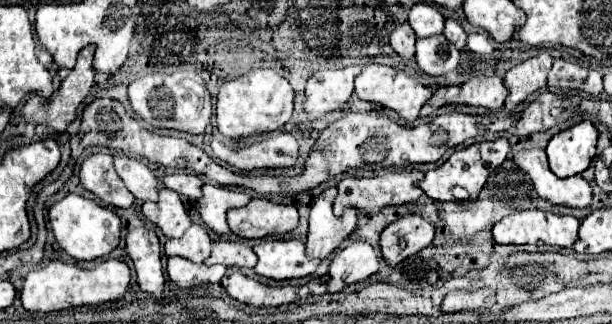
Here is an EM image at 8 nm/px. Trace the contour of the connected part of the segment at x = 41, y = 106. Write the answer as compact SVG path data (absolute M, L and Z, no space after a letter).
M87 45L85 49L81 49L81 53L79 53L79 57L77 57L75 69L69 71L67 79L61 83L59 91L57 91L51 99L40 99L40 97L35 94L24 103L23 117L25 117L27 123L47 125L47 127L51 127L51 129L57 131L57 133L63 133L63 131L67 129L67 125L77 117L79 105L85 101L85 97L89 95L89 91L91 91L91 87L93 87L93 77L95 77L95 71L93 71L93 53L95 53L95 47L93 47L93 45Z

